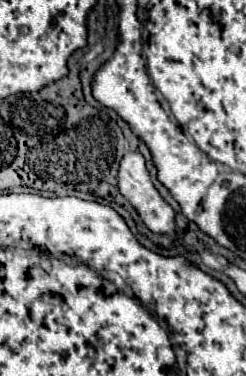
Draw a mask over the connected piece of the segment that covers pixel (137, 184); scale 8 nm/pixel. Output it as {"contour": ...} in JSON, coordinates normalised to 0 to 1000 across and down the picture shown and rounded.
{"contour":[[[516,404],[500,415],[476,479],[484,511],[557,553],[614,617],[695,622],[711,612],[711,564],[622,495],[573,404]]]}

